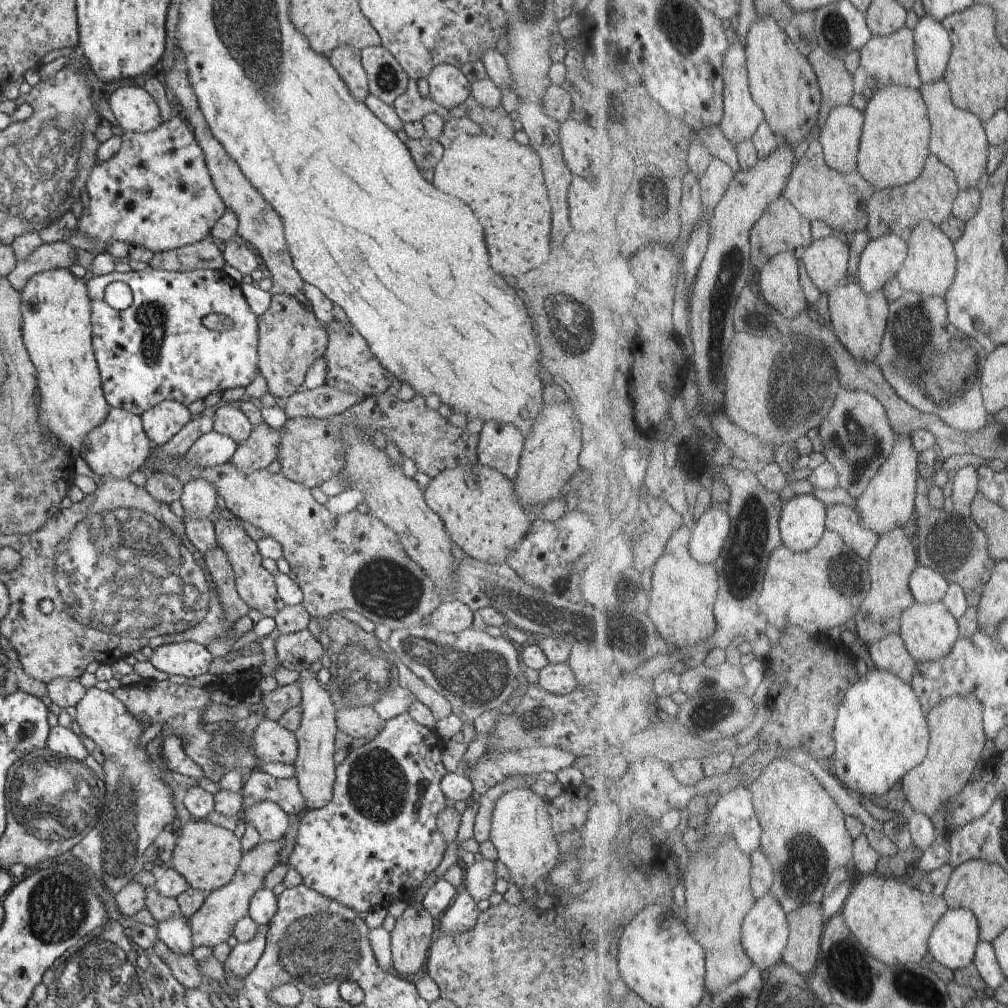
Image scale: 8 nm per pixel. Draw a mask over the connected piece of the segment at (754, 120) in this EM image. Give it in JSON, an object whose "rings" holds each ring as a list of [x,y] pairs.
{"rings":[[[739,39],[727,53],[724,76],[727,81],[728,92],[725,97],[726,117],[721,126],[733,144],[738,147],[745,141],[753,140],[760,131],[762,124],[765,124],[768,119],[765,109],[758,105],[753,96],[751,73],[749,72],[749,53],[747,46],[740,43]]]}

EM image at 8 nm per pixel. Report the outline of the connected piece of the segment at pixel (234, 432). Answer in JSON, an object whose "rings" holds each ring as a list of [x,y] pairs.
{"rings":[[[226,404],[216,410],[213,417],[213,430],[240,444],[250,437],[253,425],[239,410],[237,404]]]}

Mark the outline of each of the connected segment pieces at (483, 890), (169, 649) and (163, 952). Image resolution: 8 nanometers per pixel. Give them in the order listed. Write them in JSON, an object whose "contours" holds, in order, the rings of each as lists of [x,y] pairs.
{"contours":[[[[483,859],[469,868],[464,867],[462,888],[467,890],[476,902],[488,899],[495,891],[496,882],[495,862],[492,860]]],[[[193,641],[169,643],[154,649],[151,664],[168,675],[197,677],[209,672],[213,657],[206,646]]],[[[158,940],[151,949],[169,968],[171,974],[184,986],[186,989],[194,989],[200,986],[204,981],[197,968],[196,962],[192,955],[174,955],[174,952]]]]}

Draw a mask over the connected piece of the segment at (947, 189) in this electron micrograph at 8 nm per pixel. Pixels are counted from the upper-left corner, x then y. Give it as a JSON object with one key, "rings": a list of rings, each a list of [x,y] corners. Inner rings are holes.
{"rings":[[[933,153],[920,179],[899,187],[880,189],[873,197],[869,206],[872,224],[868,230],[873,239],[895,232],[909,241],[915,228],[925,220],[932,220],[939,225],[946,222],[952,216],[962,191],[955,170]]]}

